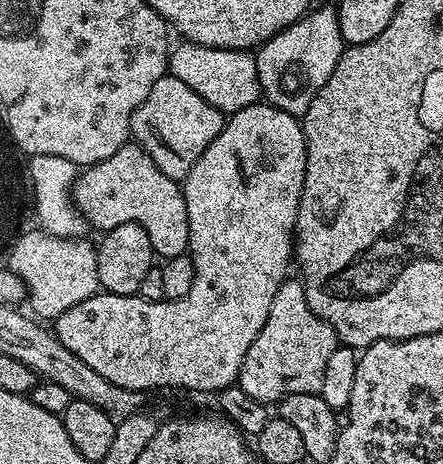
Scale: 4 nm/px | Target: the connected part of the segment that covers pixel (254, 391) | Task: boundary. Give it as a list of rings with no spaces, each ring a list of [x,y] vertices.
[[[287,277],[276,289],[276,297],[272,297],[272,309],[268,309],[268,321],[264,321],[264,329],[252,341],[252,349],[244,357],[244,365],[240,369],[236,380],[237,386],[248,393],[248,397],[256,397],[256,401],[267,405],[277,404],[279,399],[292,393],[312,393],[318,394],[320,380],[324,378],[324,369],[328,362],[328,357],[340,346],[338,335],[333,327],[329,327],[324,320],[316,317],[308,305],[308,301],[302,292],[302,284],[297,278]]]

